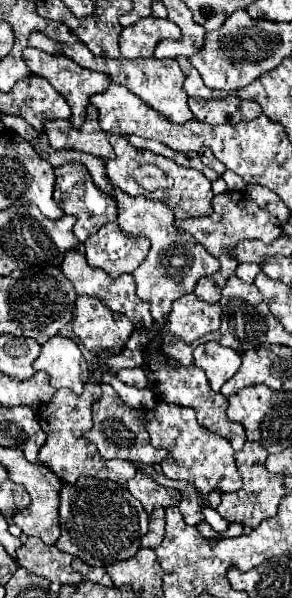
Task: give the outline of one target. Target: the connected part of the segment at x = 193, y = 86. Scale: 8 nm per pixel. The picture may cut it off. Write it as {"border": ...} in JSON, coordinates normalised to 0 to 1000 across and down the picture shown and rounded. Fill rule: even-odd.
{"border":[[[634,94],[620,97],[620,114],[627,114],[634,127],[640,127],[640,134],[634,134],[640,157],[647,157],[647,161],[688,161],[688,157],[695,157],[695,154],[688,154],[688,140],[695,140],[695,134],[682,130],[682,120],[654,110],[654,104],[647,104]]]}

